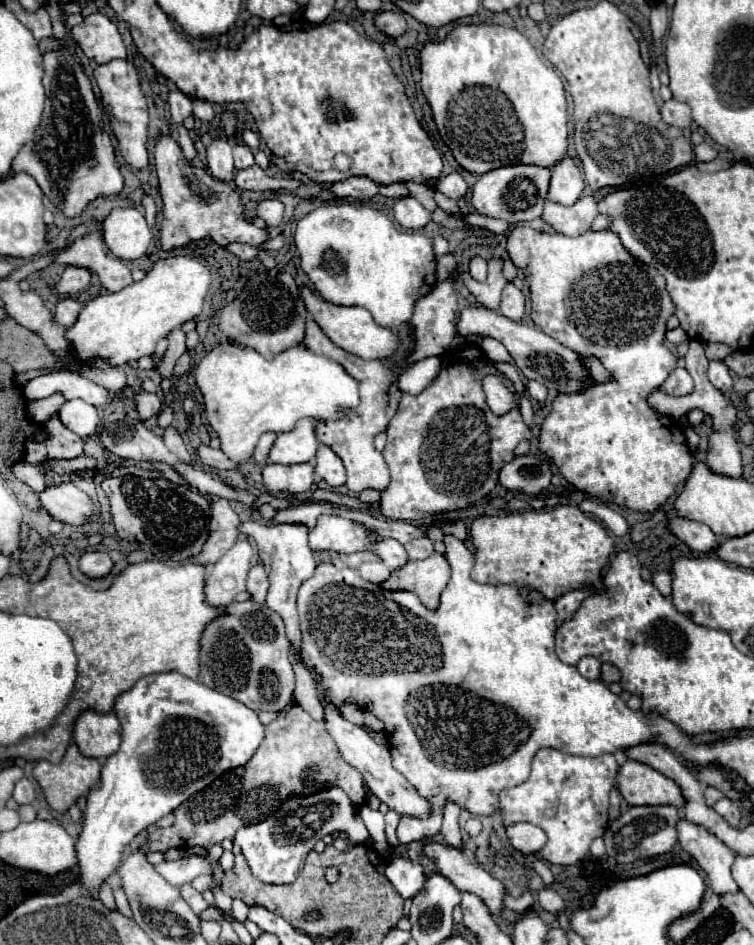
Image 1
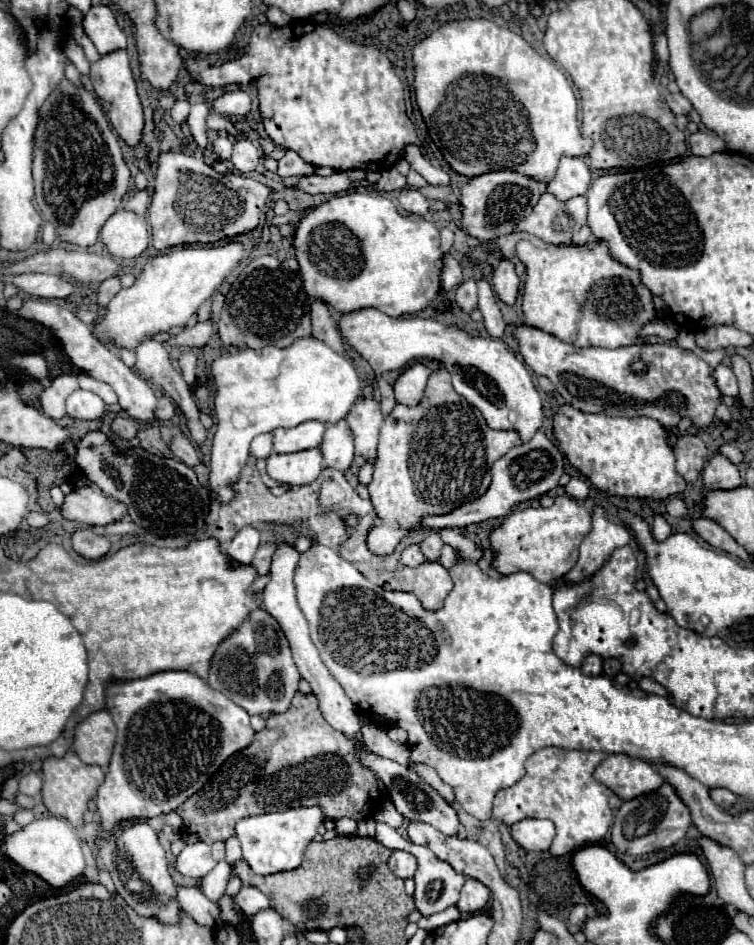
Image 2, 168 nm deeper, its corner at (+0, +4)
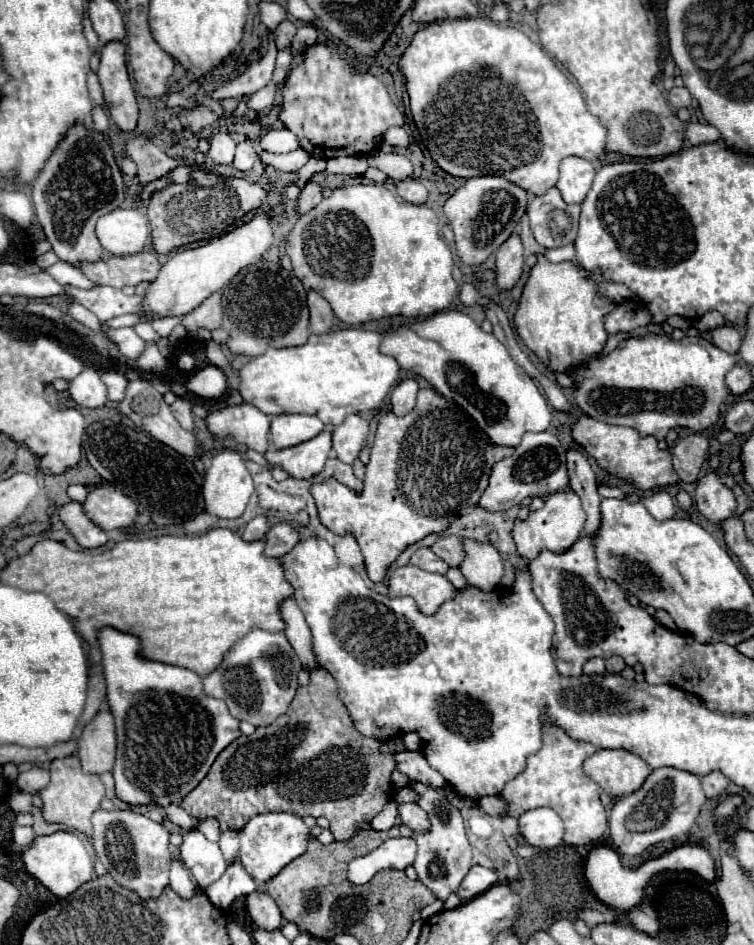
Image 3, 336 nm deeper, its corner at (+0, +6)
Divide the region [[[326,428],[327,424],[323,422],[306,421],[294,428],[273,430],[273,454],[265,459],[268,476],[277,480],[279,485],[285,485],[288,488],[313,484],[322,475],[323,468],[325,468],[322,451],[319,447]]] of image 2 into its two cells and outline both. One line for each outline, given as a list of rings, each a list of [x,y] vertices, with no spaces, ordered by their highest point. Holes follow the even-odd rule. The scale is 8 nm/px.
[[[306,421],[294,428],[273,430],[273,453],[290,454],[319,448],[326,428],[323,422]]]
[[[319,448],[290,454],[273,453],[265,462],[268,476],[288,488],[313,484],[325,468]]]

